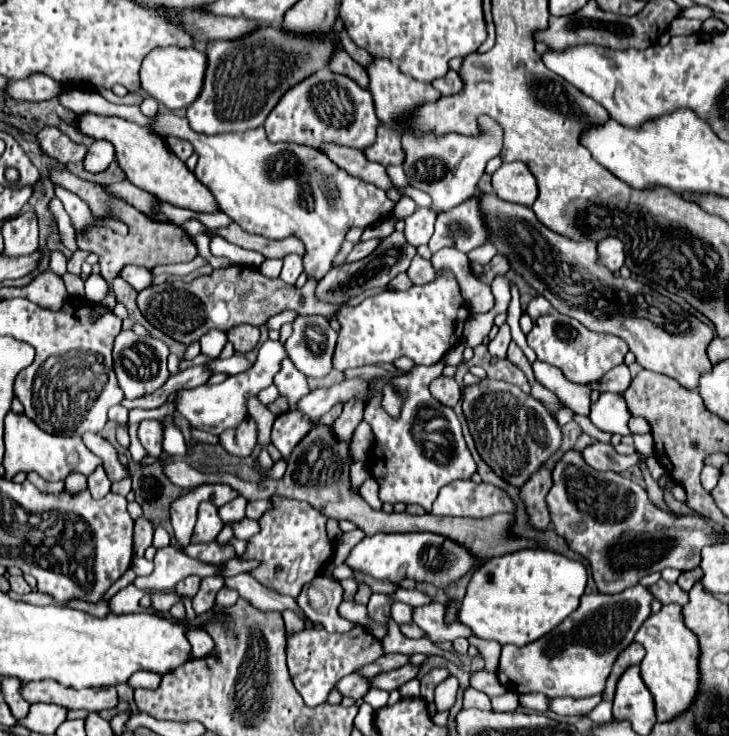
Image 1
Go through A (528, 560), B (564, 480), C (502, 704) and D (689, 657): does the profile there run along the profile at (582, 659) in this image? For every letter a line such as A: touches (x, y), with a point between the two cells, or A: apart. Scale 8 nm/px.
A: touches (549, 631)
B: touches (618, 592)
C: touches (512, 691)
D: touches (640, 626)

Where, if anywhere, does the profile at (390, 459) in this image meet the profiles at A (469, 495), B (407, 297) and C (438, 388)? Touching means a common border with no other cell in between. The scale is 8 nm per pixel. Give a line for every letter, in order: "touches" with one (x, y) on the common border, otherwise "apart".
A: touches (445, 485)
B: touches (431, 363)
C: touches (435, 397)

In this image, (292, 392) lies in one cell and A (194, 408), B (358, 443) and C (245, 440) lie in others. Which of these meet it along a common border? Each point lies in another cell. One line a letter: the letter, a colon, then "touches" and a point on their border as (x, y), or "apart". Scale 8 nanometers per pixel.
A: touches (279, 369)
B: apart
C: apart

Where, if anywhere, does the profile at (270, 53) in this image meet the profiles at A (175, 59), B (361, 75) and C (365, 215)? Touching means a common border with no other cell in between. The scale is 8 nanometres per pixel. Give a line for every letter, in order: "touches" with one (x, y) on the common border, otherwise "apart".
A: touches (202, 78)
B: touches (332, 56)
C: touches (219, 133)

